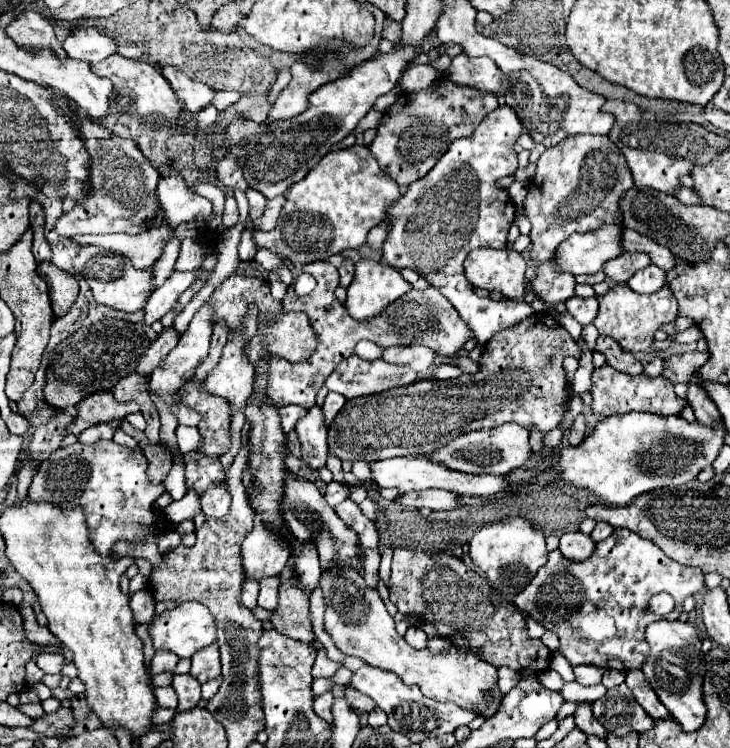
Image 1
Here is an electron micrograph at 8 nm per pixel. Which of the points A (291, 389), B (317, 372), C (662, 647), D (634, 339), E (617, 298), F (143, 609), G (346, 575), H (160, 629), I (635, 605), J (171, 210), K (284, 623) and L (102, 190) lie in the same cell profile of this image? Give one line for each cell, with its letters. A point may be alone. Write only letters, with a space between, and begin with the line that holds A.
A B
C
D E
F
G
H
I
J
K
L

